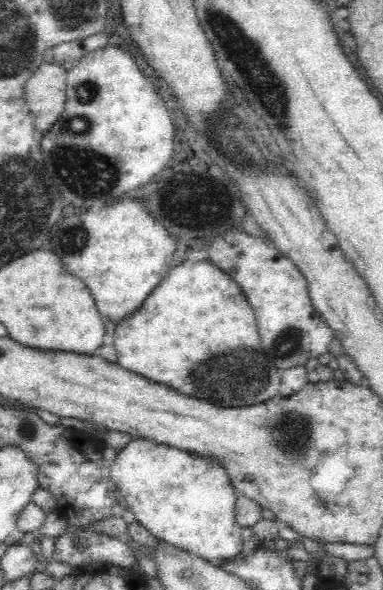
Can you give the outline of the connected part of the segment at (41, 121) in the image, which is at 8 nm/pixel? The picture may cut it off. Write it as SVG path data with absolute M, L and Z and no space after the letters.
M44 60L34 71L22 88L22 96L25 97L25 103L30 109L34 128L45 133L50 130L50 127L58 120L58 116L64 110L68 70L60 62Z

